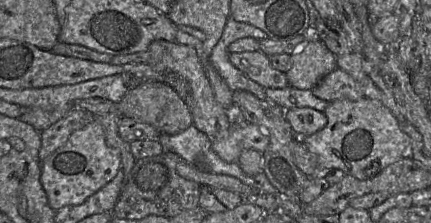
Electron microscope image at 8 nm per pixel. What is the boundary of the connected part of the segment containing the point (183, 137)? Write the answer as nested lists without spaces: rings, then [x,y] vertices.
[[[193,125],[176,135],[160,133],[159,142],[165,152],[173,152],[191,164],[203,163],[204,169],[202,171],[235,177],[260,192],[277,192],[263,173],[250,176],[240,168],[238,163],[222,160],[214,152],[208,136]]]

